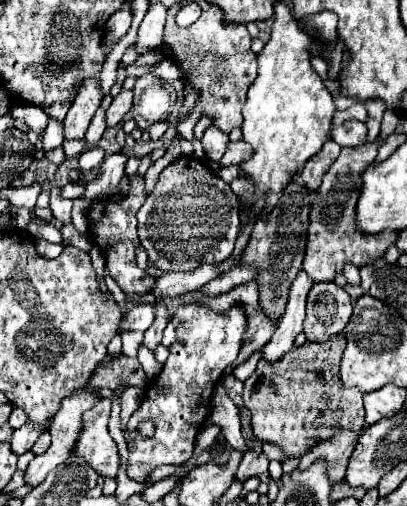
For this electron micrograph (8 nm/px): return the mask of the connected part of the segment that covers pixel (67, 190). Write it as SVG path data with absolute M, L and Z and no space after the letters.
M68 183L61 188L61 197L75 199L80 197L85 191L84 185Z

